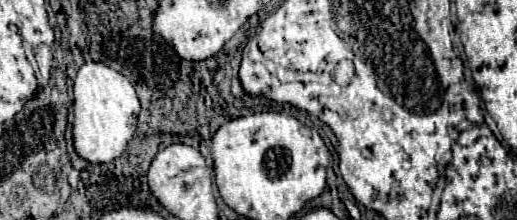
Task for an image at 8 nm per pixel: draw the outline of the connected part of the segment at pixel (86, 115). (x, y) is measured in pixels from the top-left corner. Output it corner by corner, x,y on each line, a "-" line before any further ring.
87,62
79,68
73,102
73,142
83,160
91,164
105,164
121,156
127,142
135,134
137,114
139,98
133,84
123,74
101,62

